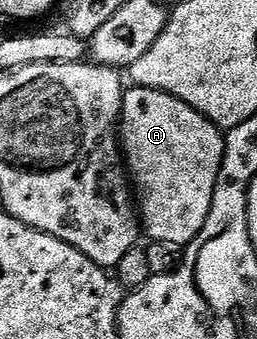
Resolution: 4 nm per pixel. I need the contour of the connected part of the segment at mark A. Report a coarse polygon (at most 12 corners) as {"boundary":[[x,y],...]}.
{"boundary":[[128,87],[121,151],[148,241],[201,234],[225,136]]}

